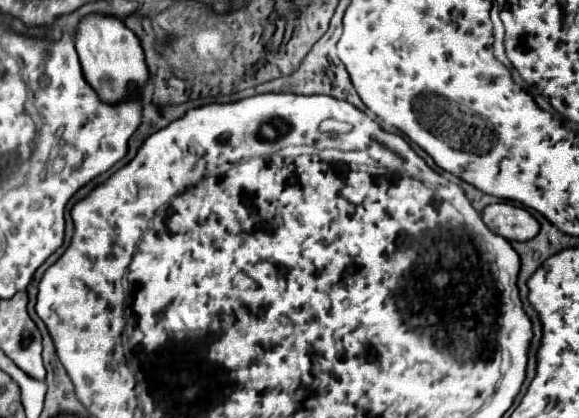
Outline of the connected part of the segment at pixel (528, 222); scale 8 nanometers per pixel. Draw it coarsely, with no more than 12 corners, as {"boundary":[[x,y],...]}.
{"boundary":[[506,202],[486,206],[482,220],[508,242],[532,240],[540,224]]}

